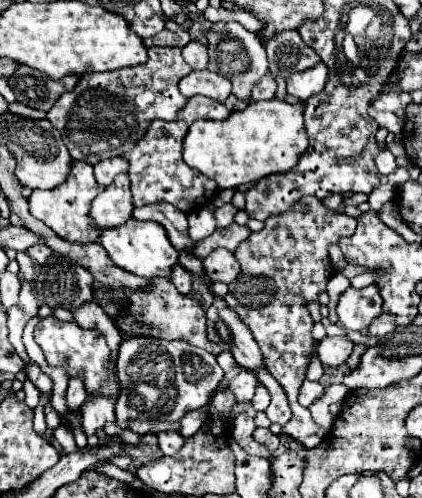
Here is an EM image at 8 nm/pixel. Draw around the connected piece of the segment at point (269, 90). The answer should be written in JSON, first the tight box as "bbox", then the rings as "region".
{"bbox":[251,75,277,101],"region":[[[265,75],[263,79],[259,79],[259,83],[255,83],[255,87],[251,89],[251,101],[261,101],[261,99],[271,99],[275,97],[277,91],[277,83],[271,75]]]}

